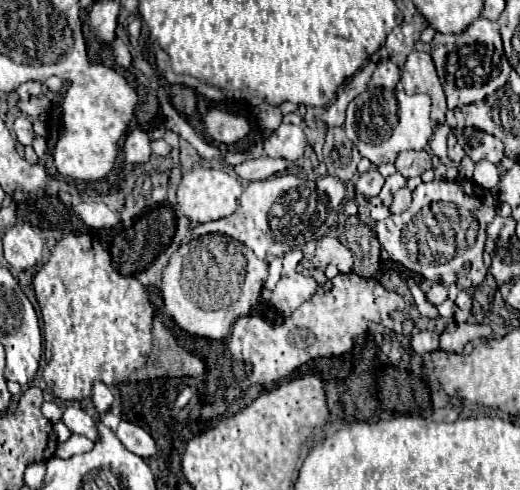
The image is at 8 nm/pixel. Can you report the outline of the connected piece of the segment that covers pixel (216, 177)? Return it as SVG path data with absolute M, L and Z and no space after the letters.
M193 168L187 174L183 174L181 184L177 188L177 202L181 206L181 212L193 222L203 224L211 220L219 220L225 216L231 216L237 210L237 200L241 196L243 188L237 176L231 176L223 170L215 168Z

